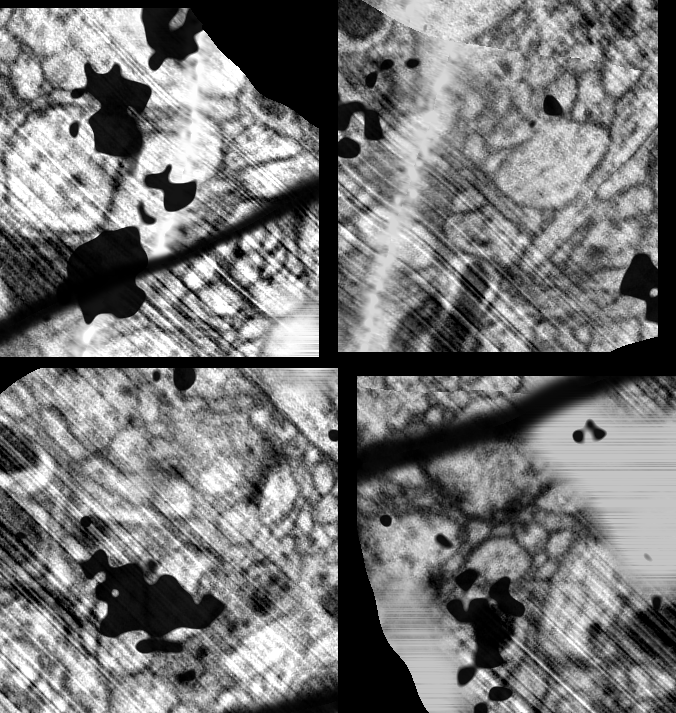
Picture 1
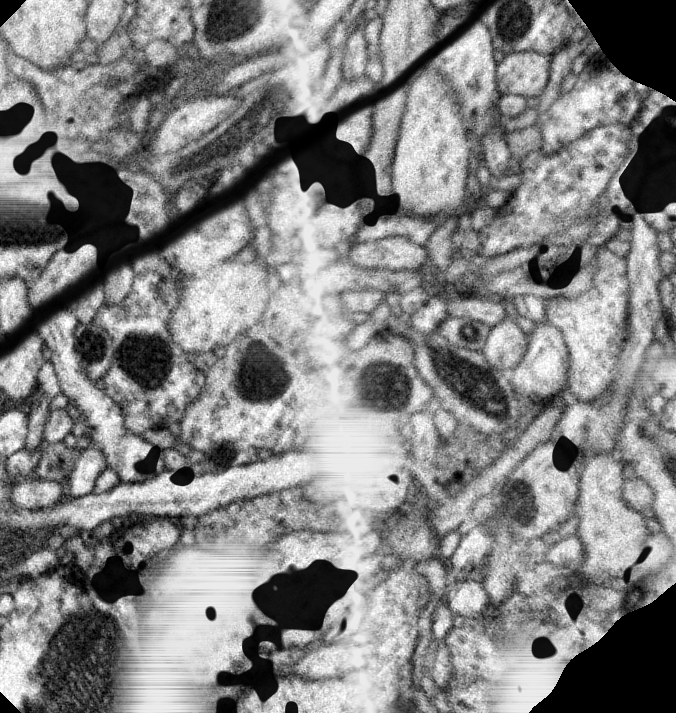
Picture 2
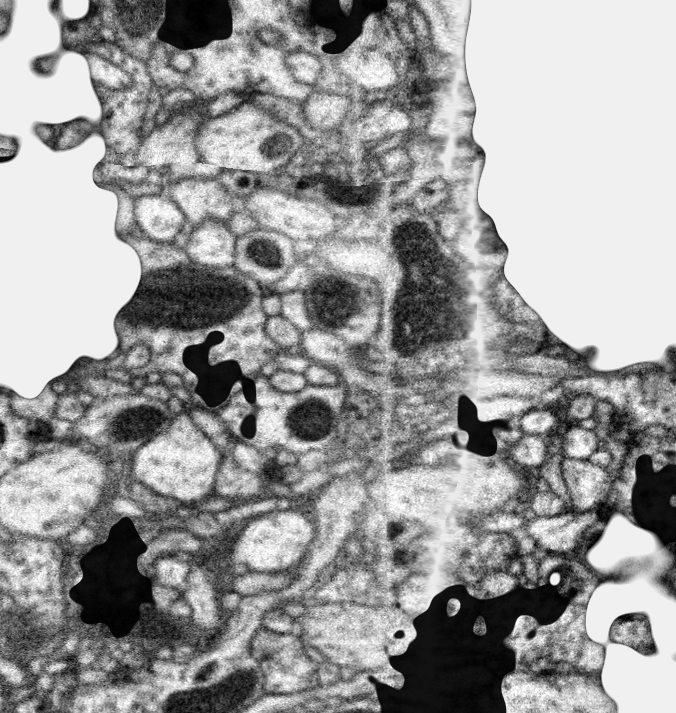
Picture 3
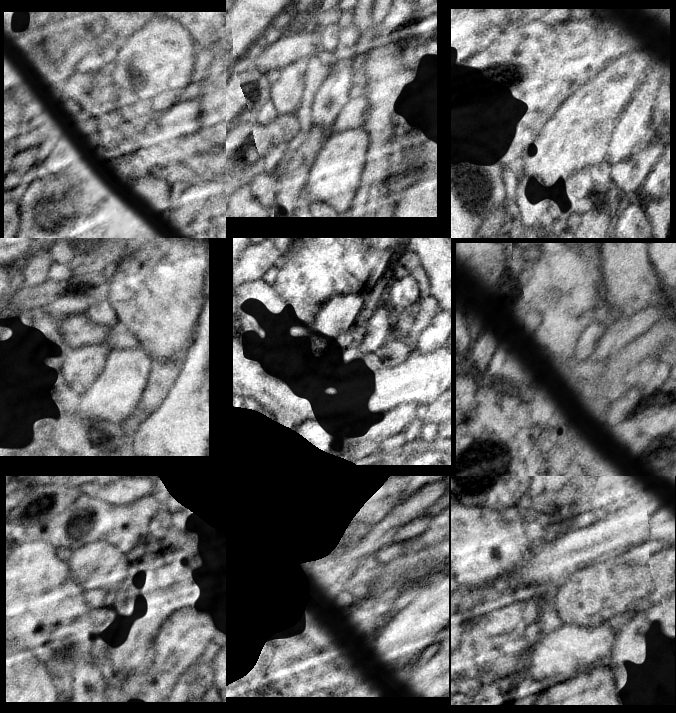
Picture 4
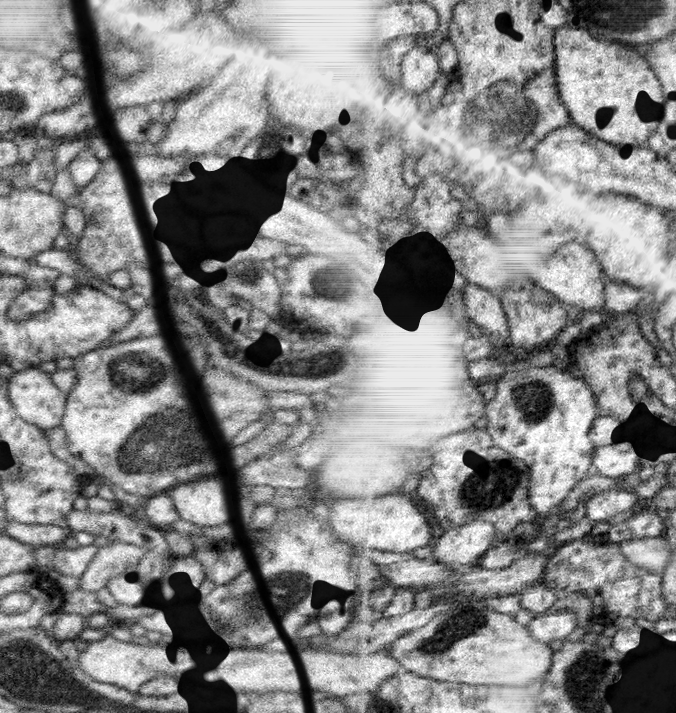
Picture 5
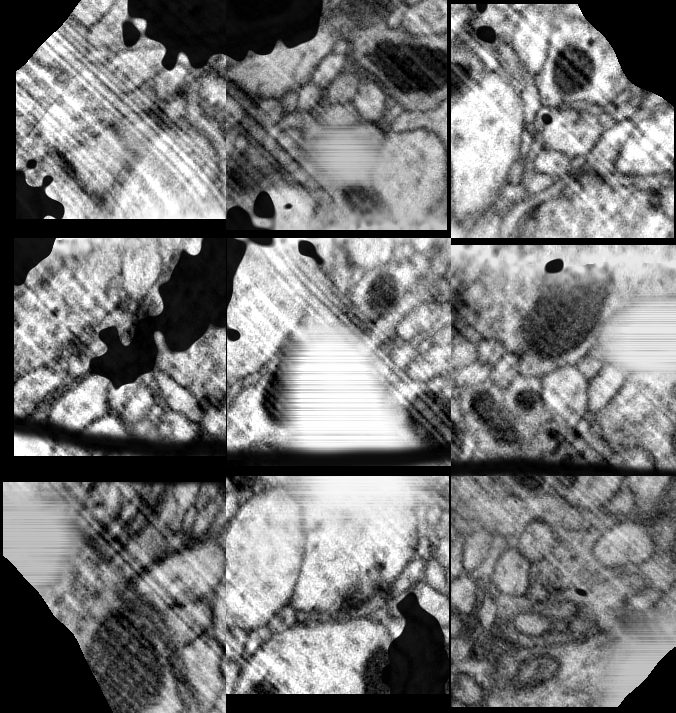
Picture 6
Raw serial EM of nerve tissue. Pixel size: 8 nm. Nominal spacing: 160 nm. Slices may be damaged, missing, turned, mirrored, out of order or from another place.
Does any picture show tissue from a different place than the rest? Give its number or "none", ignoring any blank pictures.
none

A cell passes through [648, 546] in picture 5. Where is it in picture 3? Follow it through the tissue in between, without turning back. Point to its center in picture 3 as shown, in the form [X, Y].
[591, 486]

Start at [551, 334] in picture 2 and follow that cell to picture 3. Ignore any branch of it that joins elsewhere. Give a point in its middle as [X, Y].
[158, 218]

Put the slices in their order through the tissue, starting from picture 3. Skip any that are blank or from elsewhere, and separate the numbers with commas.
3, 1, 6, 2, 4, 5

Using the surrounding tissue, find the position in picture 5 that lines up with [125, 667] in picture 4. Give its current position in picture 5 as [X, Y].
[105, 315]

